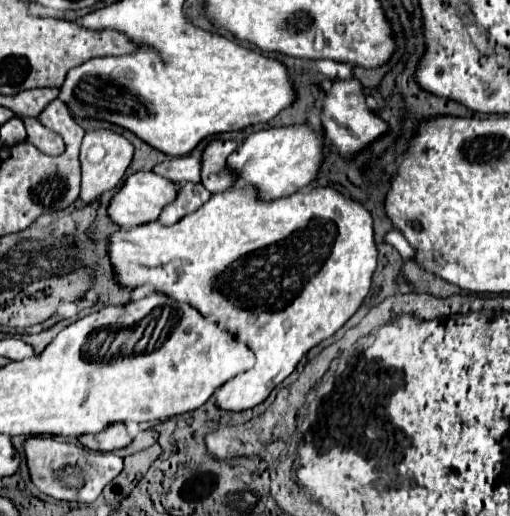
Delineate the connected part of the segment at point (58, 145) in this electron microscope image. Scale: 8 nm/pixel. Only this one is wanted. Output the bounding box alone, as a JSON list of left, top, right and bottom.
[23,117,65,155]

